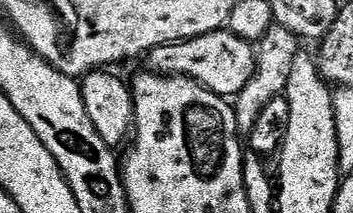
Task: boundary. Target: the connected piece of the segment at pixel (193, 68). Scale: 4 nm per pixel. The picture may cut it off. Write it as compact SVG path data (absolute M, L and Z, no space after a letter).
M225 27L190 41L158 46L149 52L148 60L151 73L160 73L164 77L190 77L193 81L199 81L206 89L211 89L216 95L234 99L252 79L256 49L251 42L240 39Z

